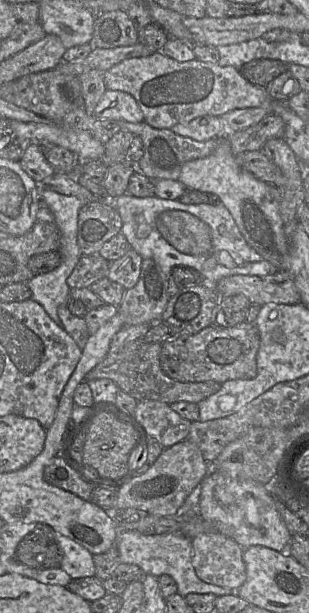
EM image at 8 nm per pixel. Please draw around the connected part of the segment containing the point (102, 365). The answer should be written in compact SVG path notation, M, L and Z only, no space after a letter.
M144 339L129 342L114 352L108 352L106 357L87 373L84 381L110 379L136 401L160 401L168 405L175 402L198 404L220 389L221 384L212 381L178 382L169 378L160 368L160 349L161 344L148 343Z

